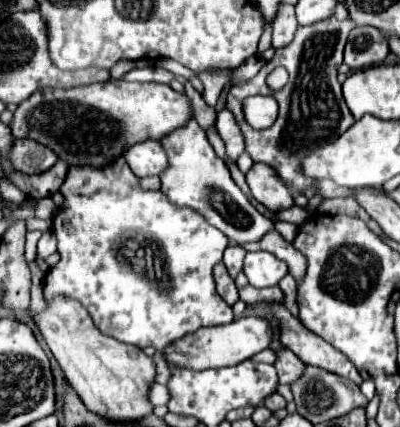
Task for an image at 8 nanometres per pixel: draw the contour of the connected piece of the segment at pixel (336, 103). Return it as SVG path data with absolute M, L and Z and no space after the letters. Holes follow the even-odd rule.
M335 16L315 22L311 26L299 26L295 38L289 46L275 50L275 58L267 62L255 78L249 82L233 84L227 96L227 108L235 114L239 128L245 136L245 150L253 158L253 162L265 162L277 170L277 174L289 184L293 194L303 194L307 188L313 188L313 180L303 176L301 160L321 148L323 144L331 144L353 126L353 116L343 100L341 84L337 82L337 68L343 62L343 48L349 32L355 28L351 20L339 22ZM277 66L283 66L289 72L289 82L281 90L271 90L267 86L267 76ZM255 94L269 94L279 102L279 116L275 124L267 130L253 130L243 116L243 100Z

